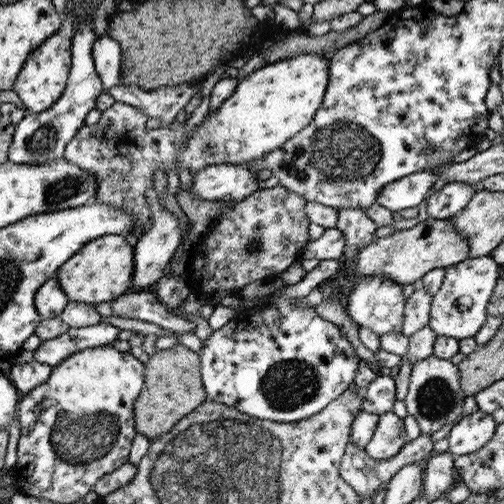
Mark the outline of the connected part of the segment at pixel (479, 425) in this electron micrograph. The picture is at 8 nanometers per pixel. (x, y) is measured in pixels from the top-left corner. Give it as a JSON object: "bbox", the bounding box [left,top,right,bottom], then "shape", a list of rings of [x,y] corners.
{"bbox":[446,410,496,456],"shape":[[[481,410],[464,416],[446,436],[449,442],[449,451],[454,456],[462,456],[480,450],[494,434],[496,425],[492,416]]]}

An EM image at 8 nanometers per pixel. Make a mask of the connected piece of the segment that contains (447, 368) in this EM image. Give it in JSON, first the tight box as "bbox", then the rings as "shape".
{"bbox":[403,355,467,434],"shape":[[[430,355],[413,363],[408,394],[403,401],[408,415],[418,423],[421,434],[433,434],[460,417],[467,397],[460,381],[459,368],[450,359]]]}

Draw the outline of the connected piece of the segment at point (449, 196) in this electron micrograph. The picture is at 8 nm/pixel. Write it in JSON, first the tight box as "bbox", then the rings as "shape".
{"bbox":[427,182,474,219],"shape":[[[452,182],[433,194],[430,194],[427,204],[428,218],[450,219],[463,210],[474,196],[473,185],[462,182]]]}

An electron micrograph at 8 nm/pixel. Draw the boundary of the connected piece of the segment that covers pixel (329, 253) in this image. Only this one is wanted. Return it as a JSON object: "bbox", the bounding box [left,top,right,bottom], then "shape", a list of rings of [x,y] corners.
{"bbox":[300,226,347,260],"shape":[[[336,226],[325,229],[316,241],[310,241],[302,250],[300,260],[338,260],[345,252],[347,240],[344,233]]]}

